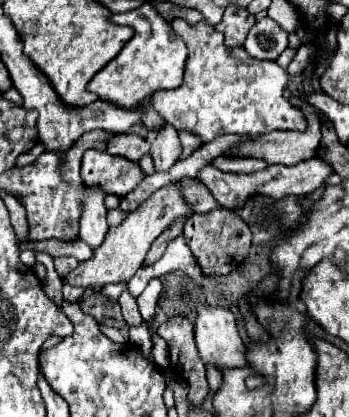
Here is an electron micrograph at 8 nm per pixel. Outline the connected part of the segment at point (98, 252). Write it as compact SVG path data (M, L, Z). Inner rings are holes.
M172 183L168 187L158 189L148 201L158 201L158 205L164 205L164 209L138 207L136 211L128 213L126 219L120 225L110 227L108 237L104 237L102 245L92 251L94 255L86 261L80 261L80 265L70 275L66 275L66 281L70 285L76 285L76 287L104 287L108 283L126 283L142 267L144 257L146 257L152 241L166 227L170 227L174 223L174 219L188 217L192 213L192 209L182 199L178 183Z

